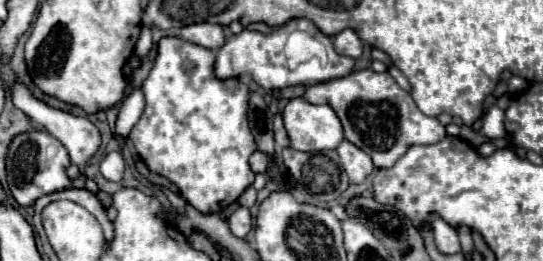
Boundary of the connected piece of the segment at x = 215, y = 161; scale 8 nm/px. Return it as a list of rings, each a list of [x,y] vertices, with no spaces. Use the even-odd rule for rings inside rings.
[[[164,37],[158,43],[158,57],[154,69],[144,81],[142,93],[146,99],[144,115],[130,131],[130,139],[150,167],[150,171],[170,179],[178,185],[182,197],[202,213],[218,213],[234,203],[246,187],[254,181],[254,171],[248,165],[248,157],[256,151],[254,135],[248,127],[248,87],[242,87],[238,79],[214,79],[210,67],[214,65],[214,53],[206,47],[186,43],[180,37]]]

